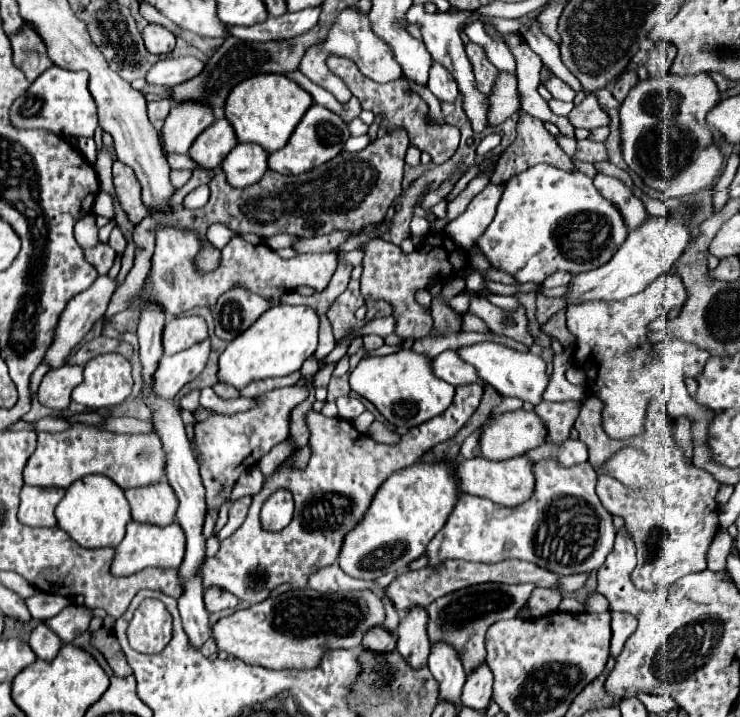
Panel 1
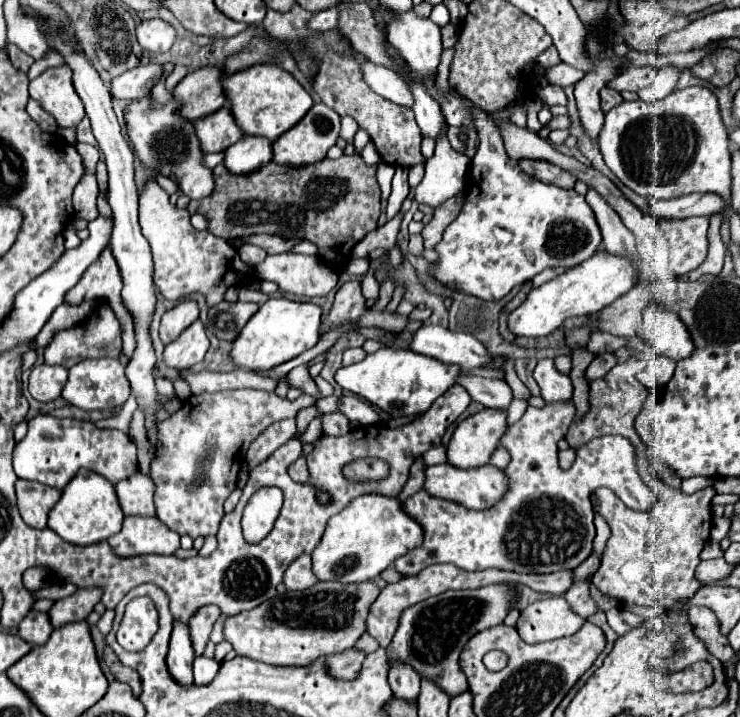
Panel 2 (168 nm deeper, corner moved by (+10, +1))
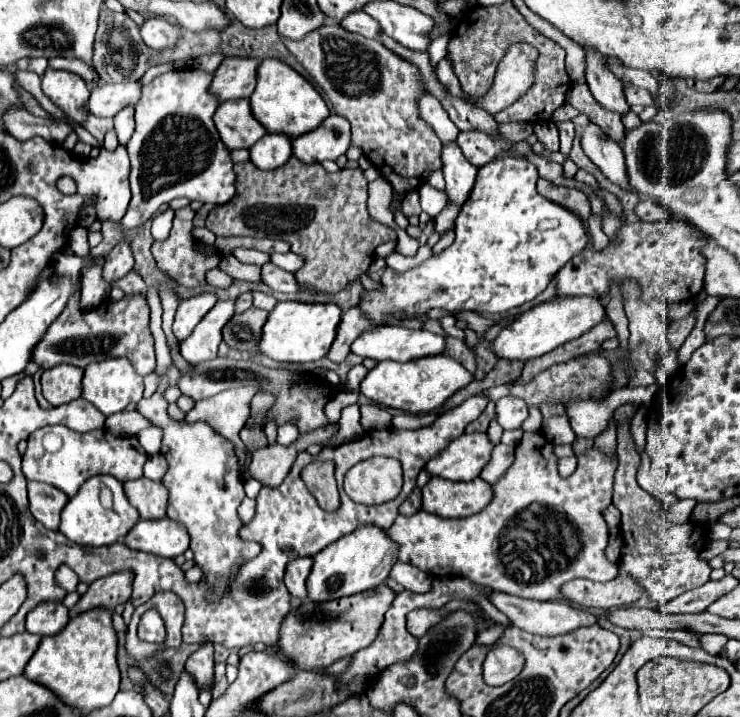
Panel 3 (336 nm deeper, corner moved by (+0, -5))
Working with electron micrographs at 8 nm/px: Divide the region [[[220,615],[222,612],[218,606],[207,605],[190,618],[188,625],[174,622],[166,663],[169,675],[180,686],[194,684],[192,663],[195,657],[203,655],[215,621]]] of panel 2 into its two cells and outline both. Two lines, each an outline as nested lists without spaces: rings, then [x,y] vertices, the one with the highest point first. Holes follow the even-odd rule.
[[[207,605],[201,607],[197,614],[190,618],[188,623],[189,636],[196,657],[203,655],[205,647],[210,641],[215,621],[219,619],[220,615],[222,612],[218,606]]]
[[[174,622],[170,638],[166,657],[167,671],[180,686],[191,686],[194,684],[192,663],[196,656],[190,642],[189,626]]]

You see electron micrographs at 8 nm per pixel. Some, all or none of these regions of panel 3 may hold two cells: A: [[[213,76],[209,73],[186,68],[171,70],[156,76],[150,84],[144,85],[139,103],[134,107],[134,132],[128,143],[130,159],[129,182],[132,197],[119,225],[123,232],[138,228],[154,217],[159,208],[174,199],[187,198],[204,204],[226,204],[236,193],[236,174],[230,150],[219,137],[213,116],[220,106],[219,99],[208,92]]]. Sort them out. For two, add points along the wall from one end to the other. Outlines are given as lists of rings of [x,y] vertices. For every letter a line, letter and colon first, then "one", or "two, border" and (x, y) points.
A: one

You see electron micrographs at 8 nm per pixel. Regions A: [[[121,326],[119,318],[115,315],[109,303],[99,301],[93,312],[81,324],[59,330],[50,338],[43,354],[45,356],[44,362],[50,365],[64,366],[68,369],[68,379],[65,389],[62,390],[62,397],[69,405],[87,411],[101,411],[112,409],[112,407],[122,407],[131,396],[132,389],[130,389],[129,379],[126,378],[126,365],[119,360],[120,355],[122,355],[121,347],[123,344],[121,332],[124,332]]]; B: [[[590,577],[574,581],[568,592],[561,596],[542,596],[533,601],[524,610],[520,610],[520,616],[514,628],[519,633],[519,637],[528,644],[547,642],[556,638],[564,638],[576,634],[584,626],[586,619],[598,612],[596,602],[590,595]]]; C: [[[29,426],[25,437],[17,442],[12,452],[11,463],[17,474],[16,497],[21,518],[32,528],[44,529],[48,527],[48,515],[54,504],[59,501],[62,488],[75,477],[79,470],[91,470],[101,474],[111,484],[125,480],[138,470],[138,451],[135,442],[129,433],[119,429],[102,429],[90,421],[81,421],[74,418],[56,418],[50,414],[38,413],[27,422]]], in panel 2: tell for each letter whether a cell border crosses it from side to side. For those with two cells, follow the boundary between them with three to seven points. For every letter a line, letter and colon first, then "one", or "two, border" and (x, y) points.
A: two, border (118, 359), (108, 356), (85, 357), (67, 368)
B: two, border (564, 595), (566, 603), (585, 620)
C: two, border (18, 479), (39, 481), (42, 484), (51, 485), (60, 490)

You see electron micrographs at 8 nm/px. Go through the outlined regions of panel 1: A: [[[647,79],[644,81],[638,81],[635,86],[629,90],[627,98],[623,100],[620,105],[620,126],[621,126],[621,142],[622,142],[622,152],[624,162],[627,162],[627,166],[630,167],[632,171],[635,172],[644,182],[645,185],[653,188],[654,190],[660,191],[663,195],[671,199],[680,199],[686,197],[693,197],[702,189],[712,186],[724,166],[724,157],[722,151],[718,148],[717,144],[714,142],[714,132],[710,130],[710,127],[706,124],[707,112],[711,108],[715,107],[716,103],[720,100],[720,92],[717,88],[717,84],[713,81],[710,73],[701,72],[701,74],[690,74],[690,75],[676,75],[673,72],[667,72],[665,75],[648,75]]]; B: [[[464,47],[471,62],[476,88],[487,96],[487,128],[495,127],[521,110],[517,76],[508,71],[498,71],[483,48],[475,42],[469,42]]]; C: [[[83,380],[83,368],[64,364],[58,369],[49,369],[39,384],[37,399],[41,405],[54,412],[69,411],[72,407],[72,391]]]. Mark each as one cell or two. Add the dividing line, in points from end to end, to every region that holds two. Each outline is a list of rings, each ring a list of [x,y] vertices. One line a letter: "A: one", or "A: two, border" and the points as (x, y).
A: one
B: two, border (498, 71), (493, 81), (492, 89), (486, 94)
C: one

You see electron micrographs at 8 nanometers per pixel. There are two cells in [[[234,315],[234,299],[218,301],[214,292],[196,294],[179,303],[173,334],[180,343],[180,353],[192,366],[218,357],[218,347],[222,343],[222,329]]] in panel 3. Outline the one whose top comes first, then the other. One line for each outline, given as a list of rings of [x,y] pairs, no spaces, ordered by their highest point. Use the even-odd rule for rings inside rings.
[[[204,292],[196,294],[179,303],[175,321],[173,322],[173,334],[179,343],[186,340],[191,335],[195,326],[203,320],[209,310],[215,306],[218,298],[214,292]]]
[[[234,299],[217,301],[191,335],[180,343],[181,356],[192,366],[218,357],[222,329],[233,315]]]

